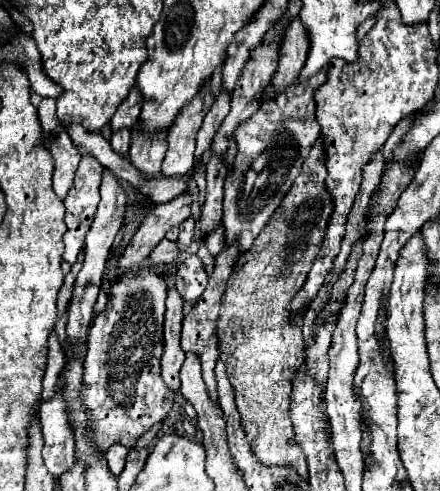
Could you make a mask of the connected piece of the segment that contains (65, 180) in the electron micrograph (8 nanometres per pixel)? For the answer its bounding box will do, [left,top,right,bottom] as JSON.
[38,98,80,200]

